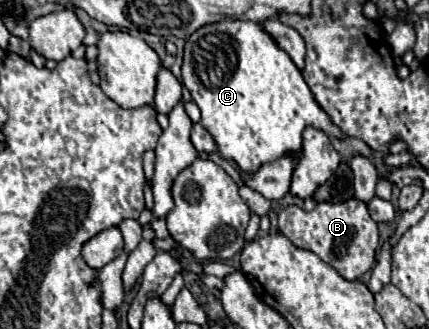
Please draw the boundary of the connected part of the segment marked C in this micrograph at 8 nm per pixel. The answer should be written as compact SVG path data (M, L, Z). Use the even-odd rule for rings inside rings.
M216 22L210 26L202 26L202 30L196 30L188 38L184 48L182 82L190 90L192 100L200 106L200 122L212 134L214 142L218 144L218 152L226 160L236 162L240 170L244 170L244 174L254 174L262 164L298 150L302 146L302 132L306 126L314 126L330 138L344 138L342 130L314 100L314 94L304 82L302 72L294 66L290 56L280 50L278 44L262 30L258 22Z

